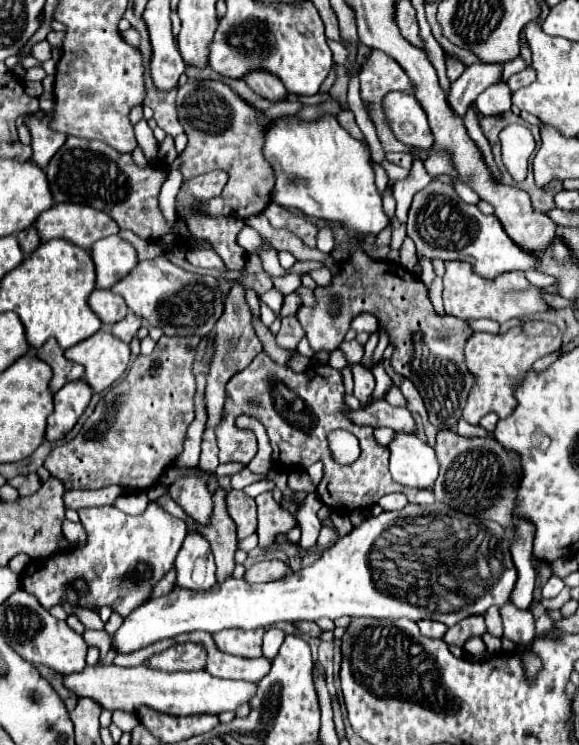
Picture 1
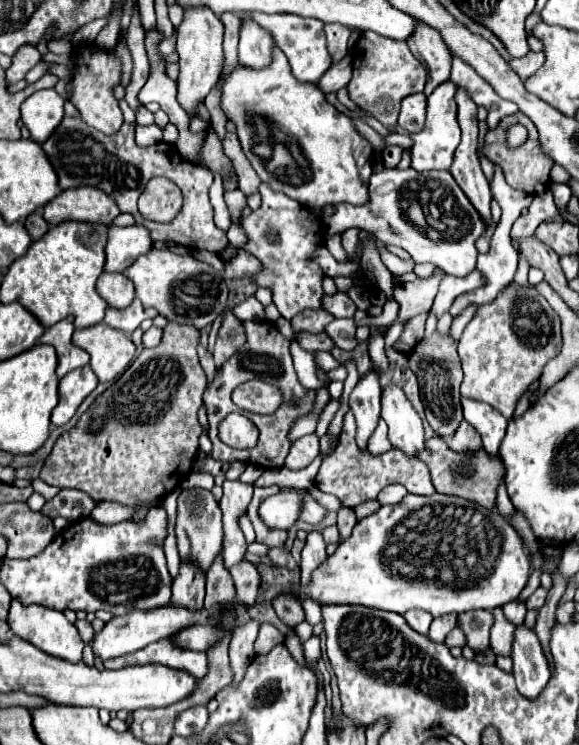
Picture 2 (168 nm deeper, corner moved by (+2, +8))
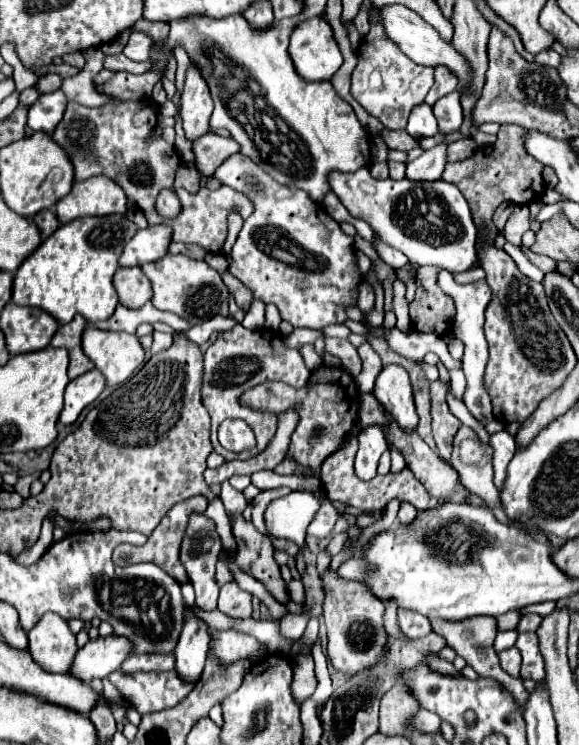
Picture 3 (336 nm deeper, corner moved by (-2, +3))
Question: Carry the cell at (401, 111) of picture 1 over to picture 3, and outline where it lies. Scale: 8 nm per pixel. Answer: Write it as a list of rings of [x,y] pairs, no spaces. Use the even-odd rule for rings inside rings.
[[[420,103],[412,109],[408,125],[406,125],[406,133],[412,135],[414,139],[420,137],[432,137],[438,133],[438,123],[432,117],[432,109],[426,103]]]

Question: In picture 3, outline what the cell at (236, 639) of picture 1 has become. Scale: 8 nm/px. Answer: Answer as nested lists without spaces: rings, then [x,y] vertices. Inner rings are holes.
[[[174,651],[172,653],[140,653],[140,655],[132,655],[130,661],[126,659],[122,665],[122,671],[124,673],[134,673],[136,669],[168,671],[168,669],[174,669],[174,665],[176,665]]]

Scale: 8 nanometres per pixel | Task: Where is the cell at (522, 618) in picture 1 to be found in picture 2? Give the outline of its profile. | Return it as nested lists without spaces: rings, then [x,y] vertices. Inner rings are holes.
[[[526,626],[516,628],[512,660],[518,692],[528,696],[528,700],[536,700],[550,680],[550,668],[534,630],[528,630]]]

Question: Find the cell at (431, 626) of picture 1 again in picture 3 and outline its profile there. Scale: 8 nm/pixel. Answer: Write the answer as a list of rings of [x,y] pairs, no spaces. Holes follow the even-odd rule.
[[[398,611],[398,623],[400,623],[402,633],[406,633],[412,639],[426,637],[432,631],[430,621],[426,617],[422,617],[420,613],[402,613],[402,611]]]

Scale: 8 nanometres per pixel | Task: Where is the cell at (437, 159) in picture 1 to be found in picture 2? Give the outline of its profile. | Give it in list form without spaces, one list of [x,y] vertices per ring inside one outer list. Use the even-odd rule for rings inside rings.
[[[444,82],[440,84],[430,96],[428,96],[428,106],[426,106],[426,126],[422,132],[412,134],[414,146],[410,150],[410,166],[418,172],[422,170],[448,170],[452,164],[452,156],[454,150],[458,146],[460,140],[460,128],[458,128],[458,120],[456,120],[456,102],[454,102],[454,94],[456,94],[456,84],[454,82]]]

